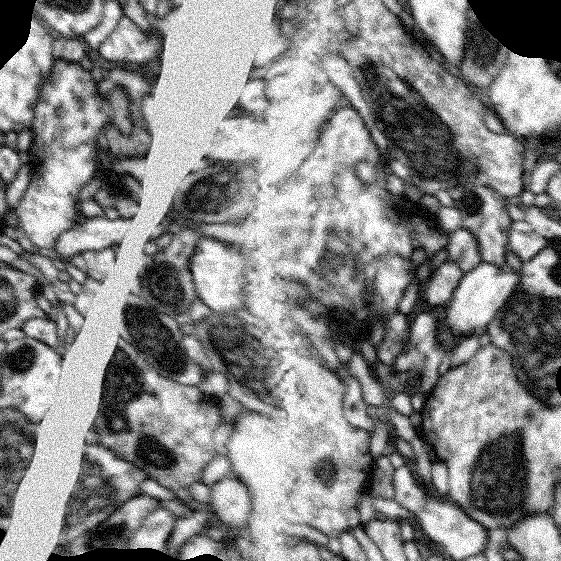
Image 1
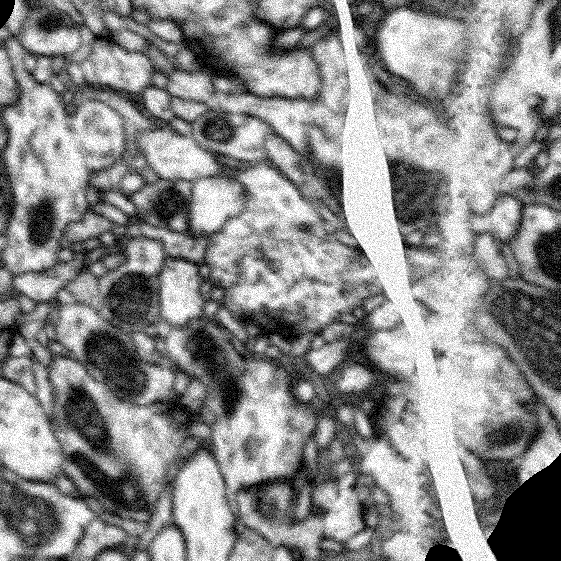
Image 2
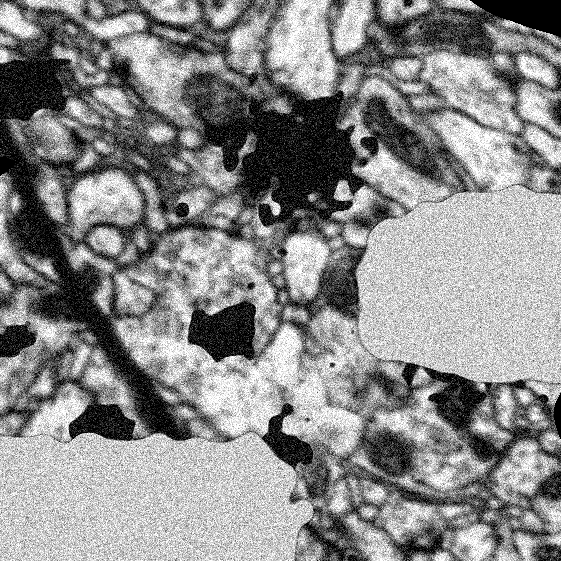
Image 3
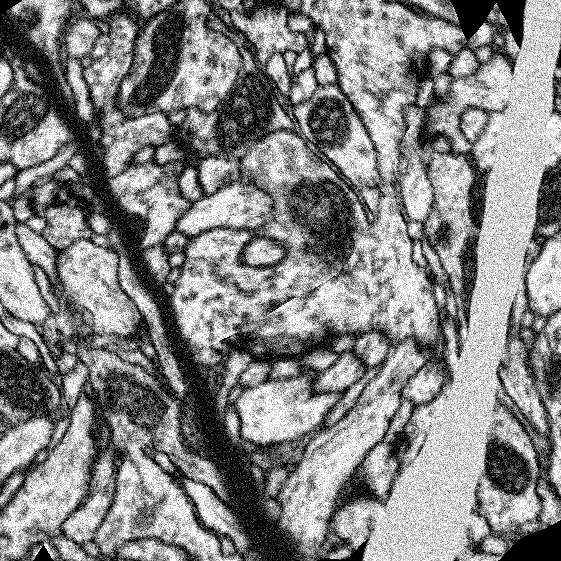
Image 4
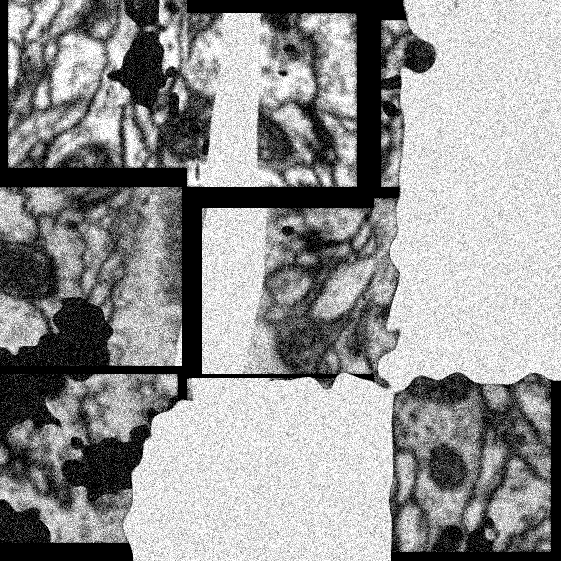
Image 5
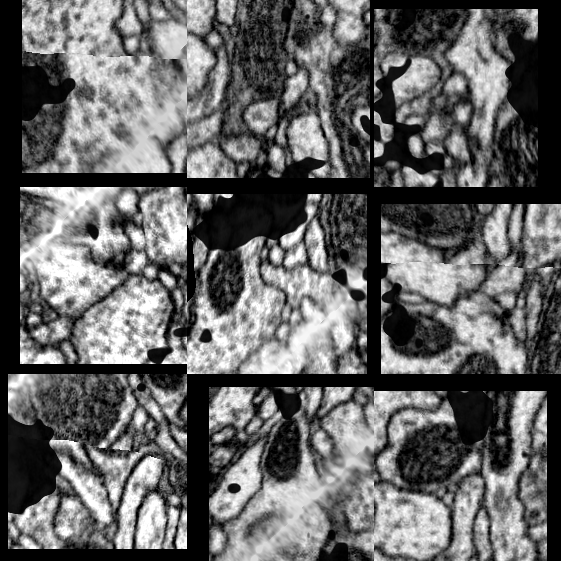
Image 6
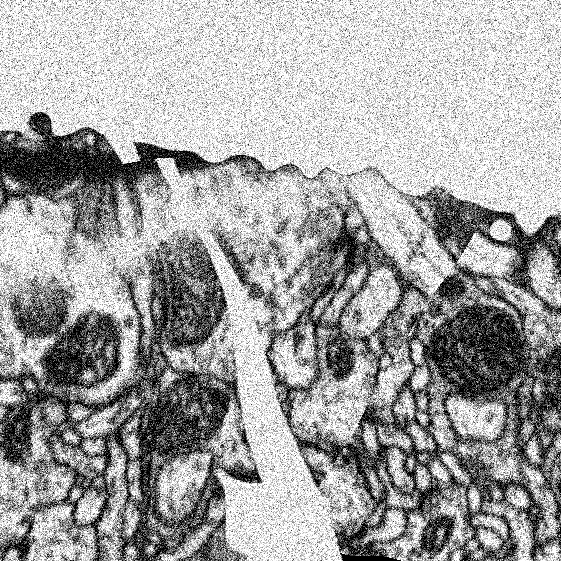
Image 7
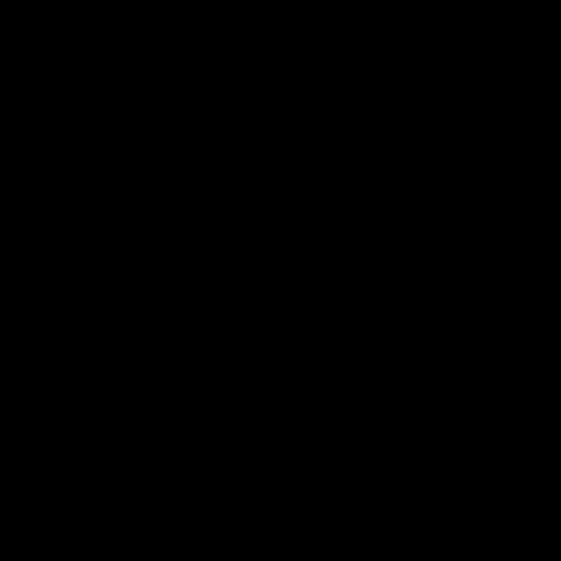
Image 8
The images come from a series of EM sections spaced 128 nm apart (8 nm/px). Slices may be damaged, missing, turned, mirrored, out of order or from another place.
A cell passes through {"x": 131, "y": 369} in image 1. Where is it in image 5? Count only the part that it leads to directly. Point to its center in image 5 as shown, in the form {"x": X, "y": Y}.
{"x": 77, "y": 71}

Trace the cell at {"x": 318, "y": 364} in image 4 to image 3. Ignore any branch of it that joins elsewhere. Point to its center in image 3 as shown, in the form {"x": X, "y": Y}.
{"x": 130, "y": 257}

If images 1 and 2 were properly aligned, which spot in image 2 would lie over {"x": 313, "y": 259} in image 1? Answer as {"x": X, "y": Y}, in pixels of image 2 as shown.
{"x": 262, "y": 277}

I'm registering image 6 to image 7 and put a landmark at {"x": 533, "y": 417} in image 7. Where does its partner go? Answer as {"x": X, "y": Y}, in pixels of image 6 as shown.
{"x": 477, "y": 73}

